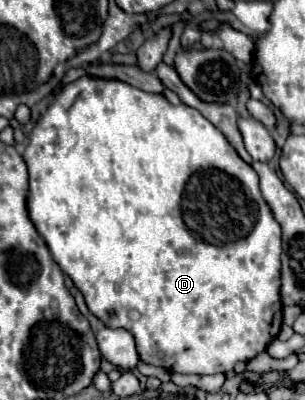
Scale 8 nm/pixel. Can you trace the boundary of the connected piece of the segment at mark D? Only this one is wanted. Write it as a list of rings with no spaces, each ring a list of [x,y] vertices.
[[[85,75],[55,93],[47,113],[37,121],[29,135],[23,161],[29,169],[29,217],[35,223],[35,229],[47,241],[53,259],[83,293],[93,315],[97,315],[109,327],[123,327],[135,335],[139,357],[145,363],[163,367],[169,373],[225,373],[231,371],[235,363],[245,363],[257,353],[265,351],[271,339],[277,337],[283,309],[279,295],[281,227],[277,221],[273,221],[273,213],[269,213],[269,205],[265,205],[265,199],[261,197],[259,177],[253,167],[237,155],[225,135],[197,109],[187,105],[171,105],[163,95],[141,91],[119,79],[97,79]]]

